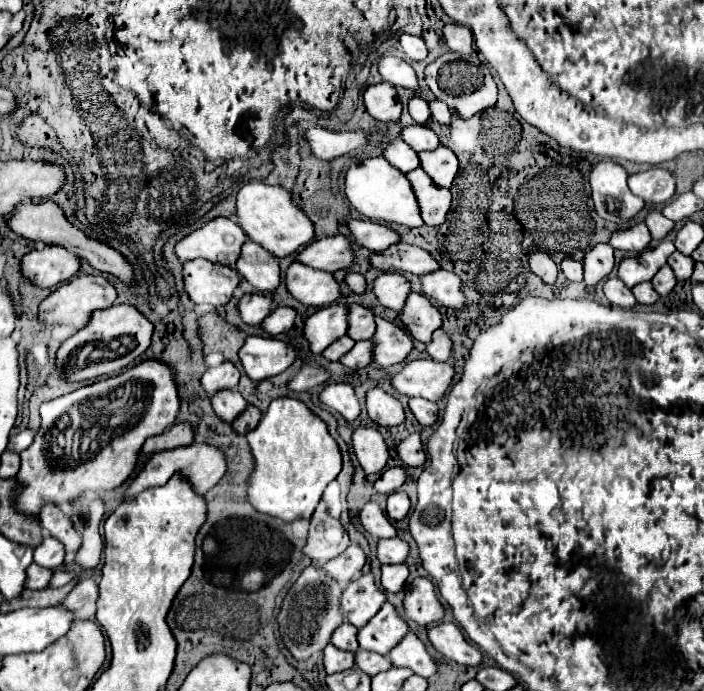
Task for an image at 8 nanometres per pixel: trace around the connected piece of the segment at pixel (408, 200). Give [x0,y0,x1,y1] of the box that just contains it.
[346,156,424,228]

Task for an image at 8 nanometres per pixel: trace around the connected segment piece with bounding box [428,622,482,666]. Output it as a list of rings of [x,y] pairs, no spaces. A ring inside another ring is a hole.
[[[444,622],[444,624],[430,628],[428,638],[430,638],[432,646],[440,654],[444,654],[448,660],[454,660],[464,666],[480,666],[482,664],[482,654],[472,644],[468,644],[462,630],[452,622]]]

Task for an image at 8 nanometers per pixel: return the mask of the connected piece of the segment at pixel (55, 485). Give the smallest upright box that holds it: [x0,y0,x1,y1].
[16,360,180,514]

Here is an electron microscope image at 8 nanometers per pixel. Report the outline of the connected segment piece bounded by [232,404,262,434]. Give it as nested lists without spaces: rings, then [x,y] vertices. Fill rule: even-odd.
[[[252,404],[246,406],[246,412],[242,412],[234,422],[232,422],[232,428],[238,432],[238,434],[246,434],[248,430],[256,428],[258,420],[260,420],[262,412],[258,408],[252,408]]]

